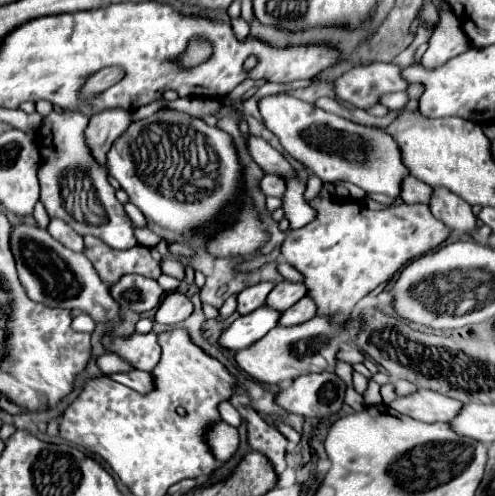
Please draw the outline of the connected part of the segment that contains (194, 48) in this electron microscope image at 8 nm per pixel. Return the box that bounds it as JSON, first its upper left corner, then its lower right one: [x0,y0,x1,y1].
[179,40,211,68]

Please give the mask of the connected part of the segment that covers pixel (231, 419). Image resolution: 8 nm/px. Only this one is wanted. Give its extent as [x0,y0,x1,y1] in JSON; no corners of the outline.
[218,401,243,427]

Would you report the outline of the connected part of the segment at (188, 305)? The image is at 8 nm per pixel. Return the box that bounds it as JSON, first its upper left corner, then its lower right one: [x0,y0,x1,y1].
[155,292,193,326]

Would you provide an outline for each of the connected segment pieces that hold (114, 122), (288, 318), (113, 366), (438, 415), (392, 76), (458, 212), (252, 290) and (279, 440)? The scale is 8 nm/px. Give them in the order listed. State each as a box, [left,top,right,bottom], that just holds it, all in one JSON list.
[[85,108,133,164],[279,296,317,326],[97,354,135,374],[387,390,463,422],[335,64,407,110],[429,190,477,234],[237,282,273,316],[243,406,287,476]]

